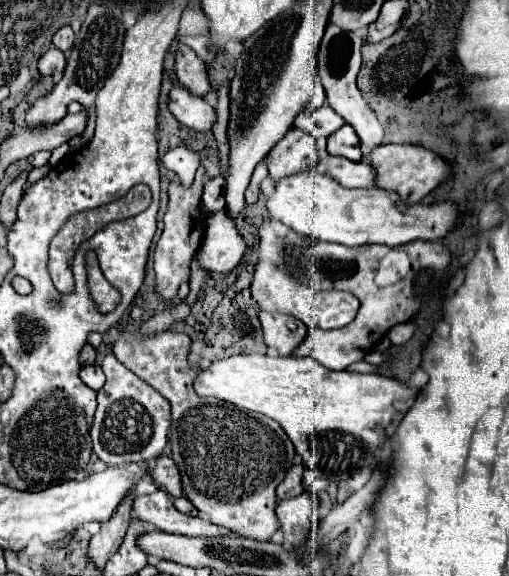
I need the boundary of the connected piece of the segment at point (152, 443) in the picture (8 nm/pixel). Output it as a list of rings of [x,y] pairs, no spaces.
[[[109,352],[103,358],[101,368],[107,376],[107,382],[97,392],[99,406],[89,430],[93,440],[93,452],[109,466],[111,464],[119,466],[127,462],[145,462],[159,456],[167,444],[167,434],[171,426],[169,400],[157,394],[153,386],[137,378],[137,374],[133,374],[121,362],[117,362],[113,352]]]

